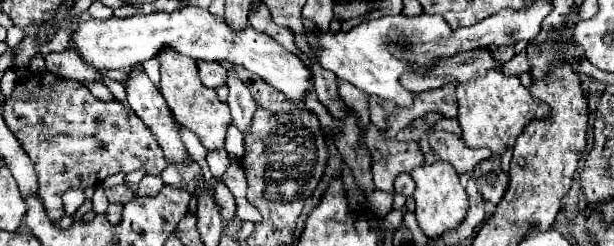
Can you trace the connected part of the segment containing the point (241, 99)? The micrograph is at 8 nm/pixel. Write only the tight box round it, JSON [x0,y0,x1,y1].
[225,67,257,135]

